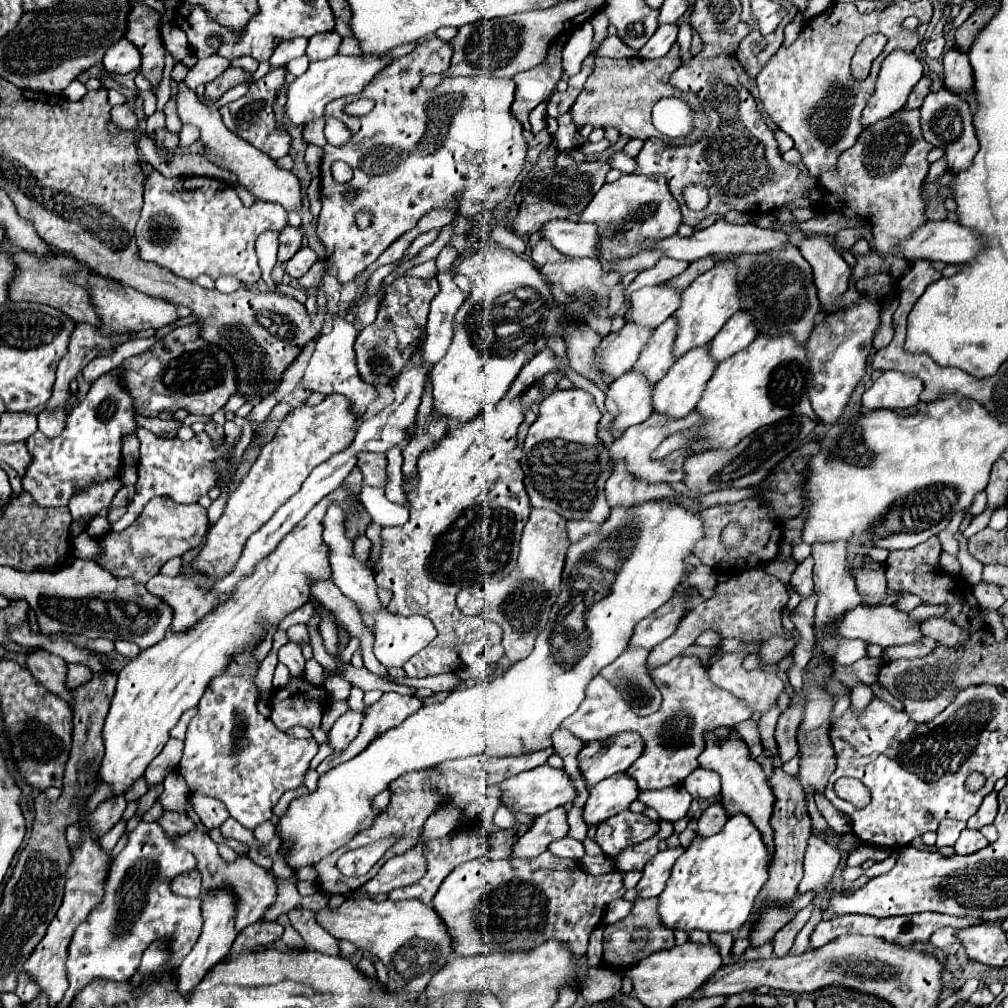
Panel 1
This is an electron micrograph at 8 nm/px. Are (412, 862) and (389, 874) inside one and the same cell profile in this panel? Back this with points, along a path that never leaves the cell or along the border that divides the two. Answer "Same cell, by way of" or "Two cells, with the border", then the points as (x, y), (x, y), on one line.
Same cell, by way of (399, 864)

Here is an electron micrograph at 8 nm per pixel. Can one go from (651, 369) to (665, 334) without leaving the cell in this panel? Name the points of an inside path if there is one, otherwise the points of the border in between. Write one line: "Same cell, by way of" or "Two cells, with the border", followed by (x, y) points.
Same cell, by way of (657, 365)

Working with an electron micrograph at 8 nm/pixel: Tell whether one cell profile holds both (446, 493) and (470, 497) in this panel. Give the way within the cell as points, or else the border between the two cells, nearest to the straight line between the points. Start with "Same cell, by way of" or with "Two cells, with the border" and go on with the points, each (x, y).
Same cell, by way of (458, 491)

